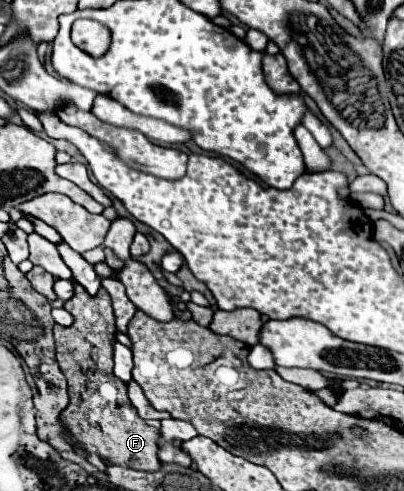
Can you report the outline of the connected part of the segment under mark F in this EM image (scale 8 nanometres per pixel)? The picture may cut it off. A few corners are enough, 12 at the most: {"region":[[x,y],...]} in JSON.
{"region":[[76,284],[54,326],[68,432],[106,464],[156,472],[158,426],[112,374],[108,292]]}

